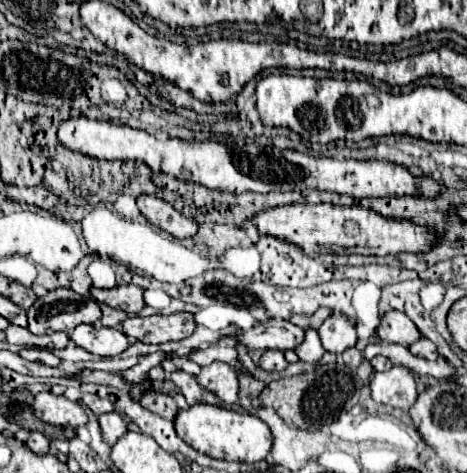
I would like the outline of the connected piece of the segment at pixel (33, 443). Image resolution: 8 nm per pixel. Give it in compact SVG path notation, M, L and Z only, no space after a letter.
M32 432L30 438L28 438L28 448L34 452L34 454L48 454L48 438L42 434L42 432Z

